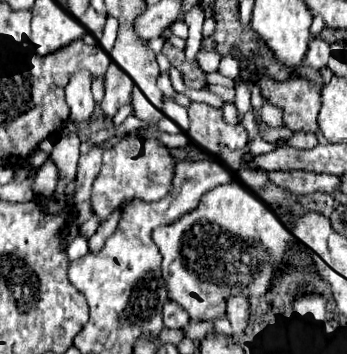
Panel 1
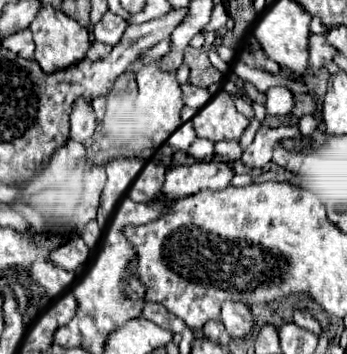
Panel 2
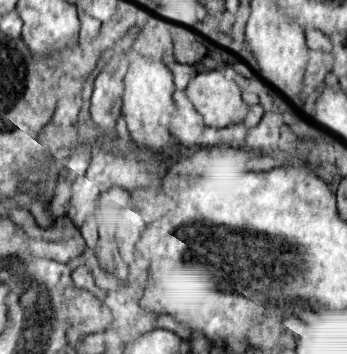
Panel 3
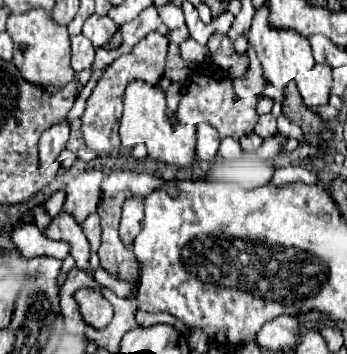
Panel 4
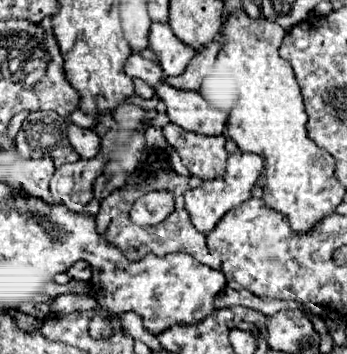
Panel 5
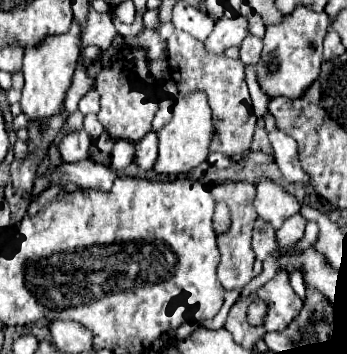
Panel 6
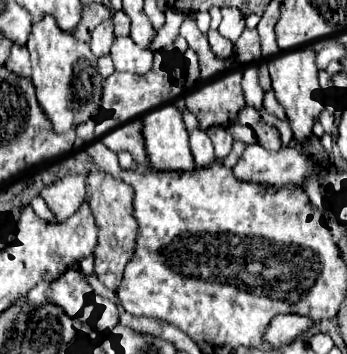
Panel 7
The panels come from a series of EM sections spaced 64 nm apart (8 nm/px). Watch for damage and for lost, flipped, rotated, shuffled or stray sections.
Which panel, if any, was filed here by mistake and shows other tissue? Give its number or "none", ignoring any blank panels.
5

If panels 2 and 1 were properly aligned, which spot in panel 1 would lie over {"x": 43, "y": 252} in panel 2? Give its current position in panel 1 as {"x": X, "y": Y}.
{"x": 34, "y": 237}

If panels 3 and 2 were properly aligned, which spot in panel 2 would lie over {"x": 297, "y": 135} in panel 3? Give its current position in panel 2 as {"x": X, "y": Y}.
{"x": 290, "y": 150}

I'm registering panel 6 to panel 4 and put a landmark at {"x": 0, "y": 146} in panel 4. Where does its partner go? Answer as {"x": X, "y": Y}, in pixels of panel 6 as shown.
{"x": 336, "y": 143}

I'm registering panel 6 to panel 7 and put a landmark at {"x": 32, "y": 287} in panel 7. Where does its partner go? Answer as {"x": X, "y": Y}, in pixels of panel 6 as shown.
{"x": 309, "y": 299}

